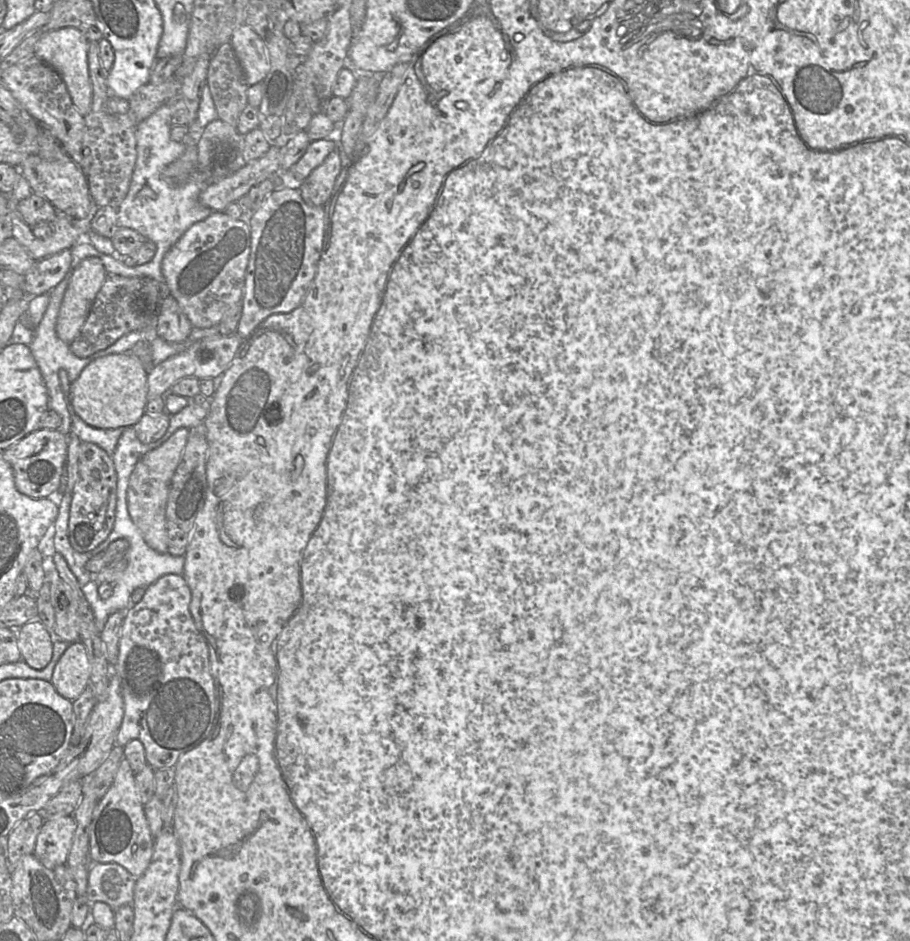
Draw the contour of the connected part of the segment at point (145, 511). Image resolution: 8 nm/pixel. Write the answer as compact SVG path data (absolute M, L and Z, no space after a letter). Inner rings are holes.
M178 429L161 446L147 452L136 463L127 489L127 510L146 544L159 553L168 552L166 507L170 484L189 436L189 429Z

